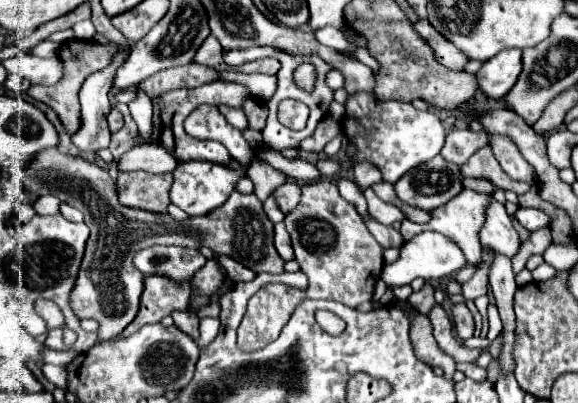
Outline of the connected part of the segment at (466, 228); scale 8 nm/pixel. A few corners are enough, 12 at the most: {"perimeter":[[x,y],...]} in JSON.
{"perimeter":[[462,190],[430,212],[430,222],[404,220],[404,240],[424,230],[448,236],[478,266],[488,194]]}

